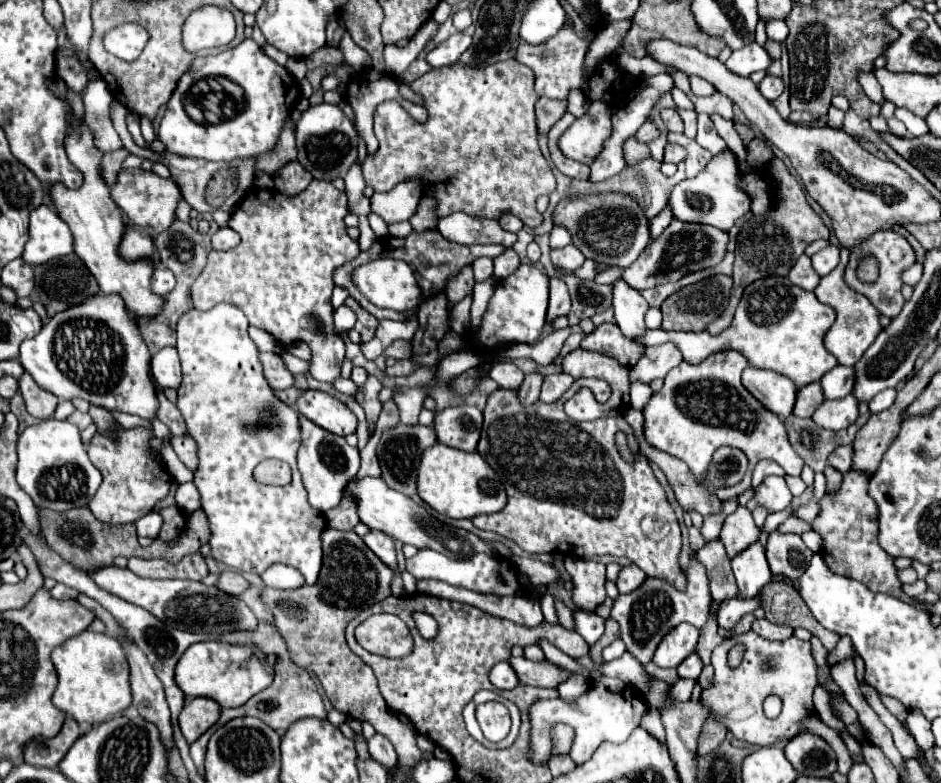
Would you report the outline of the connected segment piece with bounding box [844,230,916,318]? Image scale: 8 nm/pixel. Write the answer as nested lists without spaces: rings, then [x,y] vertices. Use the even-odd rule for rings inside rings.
[[[882,230],[882,232],[876,232],[874,236],[870,236],[868,242],[864,242],[858,250],[852,250],[850,254],[850,262],[844,270],[844,280],[846,284],[854,290],[854,292],[860,292],[864,294],[876,308],[880,314],[888,316],[888,318],[894,318],[900,314],[902,310],[902,304],[904,304],[904,298],[902,298],[902,270],[908,270],[910,266],[916,264],[916,252],[912,250],[912,246],[908,244],[908,240],[904,236],[900,236],[898,232],[892,232],[892,230]],[[860,252],[864,254],[874,254],[880,262],[880,276],[874,284],[862,284],[858,278],[856,278],[856,266],[858,266],[858,258],[860,258]]]

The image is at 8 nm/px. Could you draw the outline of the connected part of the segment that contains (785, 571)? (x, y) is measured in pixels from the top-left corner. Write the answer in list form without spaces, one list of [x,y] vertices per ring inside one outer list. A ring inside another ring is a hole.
[[[770,532],[766,544],[766,558],[772,574],[782,574],[790,580],[798,580],[806,566],[810,566],[810,558],[814,552],[802,542],[798,534],[780,534]]]

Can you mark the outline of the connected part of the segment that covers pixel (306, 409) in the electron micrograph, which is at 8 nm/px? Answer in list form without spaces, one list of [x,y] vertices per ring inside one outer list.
[[[306,390],[296,400],[296,408],[310,422],[332,434],[348,436],[356,430],[356,416],[336,396],[328,392]]]

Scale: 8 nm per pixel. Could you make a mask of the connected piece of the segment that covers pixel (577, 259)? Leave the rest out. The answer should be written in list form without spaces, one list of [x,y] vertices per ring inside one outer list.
[[[568,244],[562,250],[552,250],[550,258],[552,258],[552,262],[558,268],[564,268],[564,270],[570,270],[570,272],[578,270],[584,264],[584,260],[586,260],[586,258],[582,258],[582,252],[576,246],[572,246],[572,244]]]

